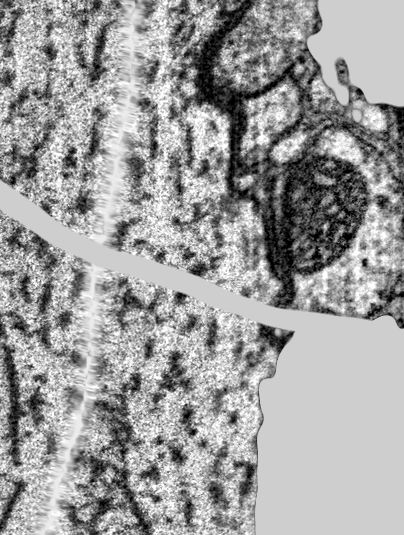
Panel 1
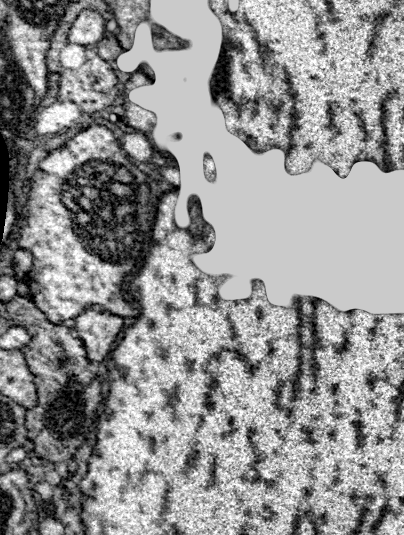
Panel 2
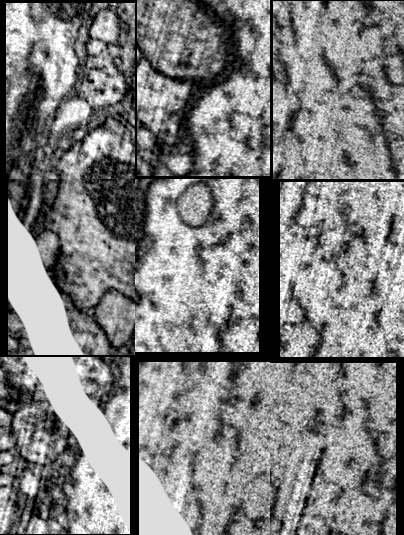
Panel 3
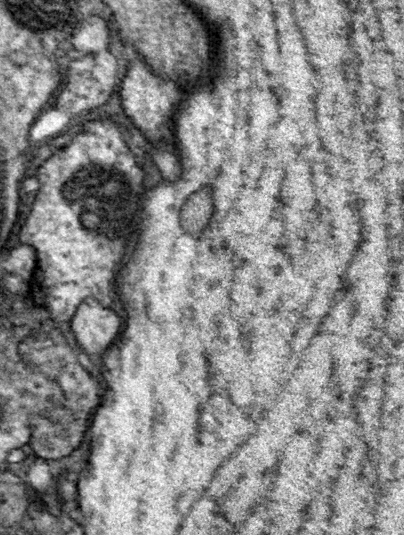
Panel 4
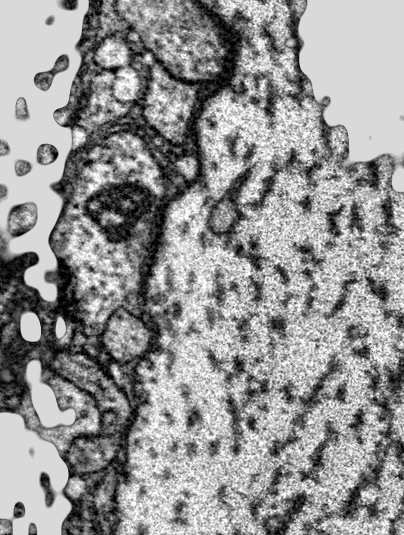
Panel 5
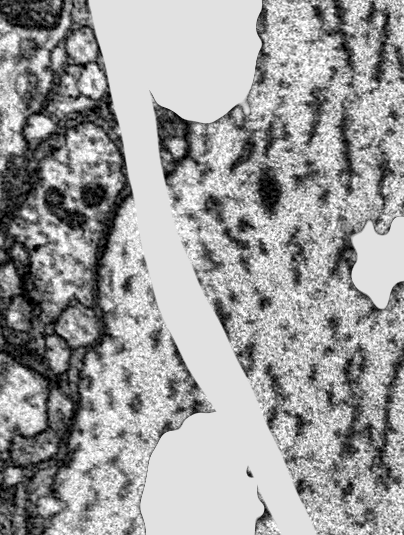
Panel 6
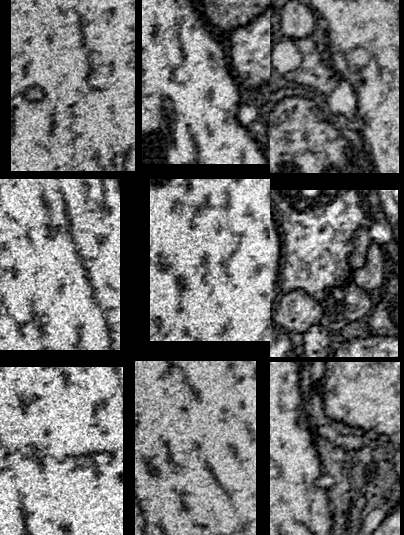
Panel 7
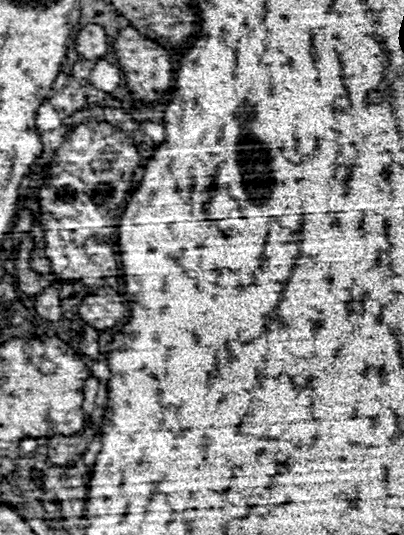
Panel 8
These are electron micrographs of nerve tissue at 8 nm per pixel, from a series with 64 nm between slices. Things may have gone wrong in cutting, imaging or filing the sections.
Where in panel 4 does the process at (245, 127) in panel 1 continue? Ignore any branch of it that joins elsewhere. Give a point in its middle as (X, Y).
(148, 99)

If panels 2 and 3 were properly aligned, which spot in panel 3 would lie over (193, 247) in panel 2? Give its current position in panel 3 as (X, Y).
(194, 234)

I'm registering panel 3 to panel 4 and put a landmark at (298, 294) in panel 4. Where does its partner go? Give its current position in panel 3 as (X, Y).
(328, 284)

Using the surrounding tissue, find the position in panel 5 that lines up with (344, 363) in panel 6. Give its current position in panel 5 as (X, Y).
(374, 364)

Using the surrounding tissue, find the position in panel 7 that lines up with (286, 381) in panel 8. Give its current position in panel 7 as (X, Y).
(114, 389)

